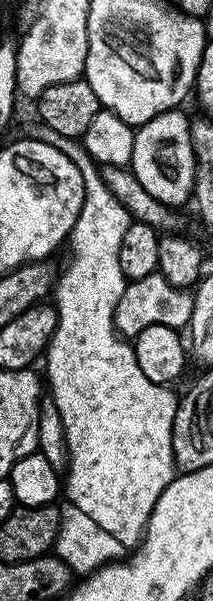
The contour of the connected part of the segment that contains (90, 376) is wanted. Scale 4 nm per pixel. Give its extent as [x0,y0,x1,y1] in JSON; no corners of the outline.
[43,163,179,549]

